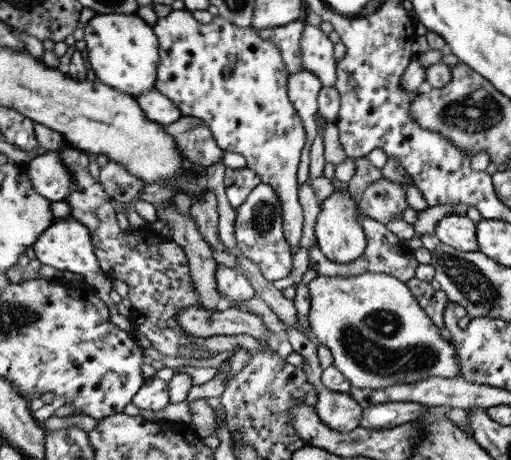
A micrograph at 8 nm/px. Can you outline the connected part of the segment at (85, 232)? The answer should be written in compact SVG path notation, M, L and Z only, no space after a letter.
M67 218L66 220L55 220L54 224L39 237L39 240L33 245L35 257L41 264L47 264L60 271L69 271L82 275L85 284L95 289L95 293L99 294L99 300L103 300L106 306L111 306L111 310L115 310L115 326L120 330L135 330L130 323L130 318L125 318L117 313L116 305L112 302L109 292L113 290L113 282L106 271L100 265L98 255L95 254L94 239L90 231L90 227L86 223L79 222L78 219Z

